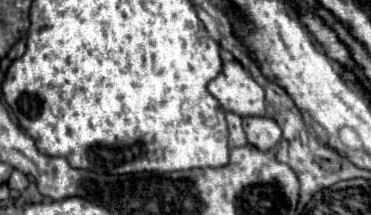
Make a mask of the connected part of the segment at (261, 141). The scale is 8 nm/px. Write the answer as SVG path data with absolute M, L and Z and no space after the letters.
M243 117L243 129L249 143L263 151L275 147L283 135L281 127L269 117Z

